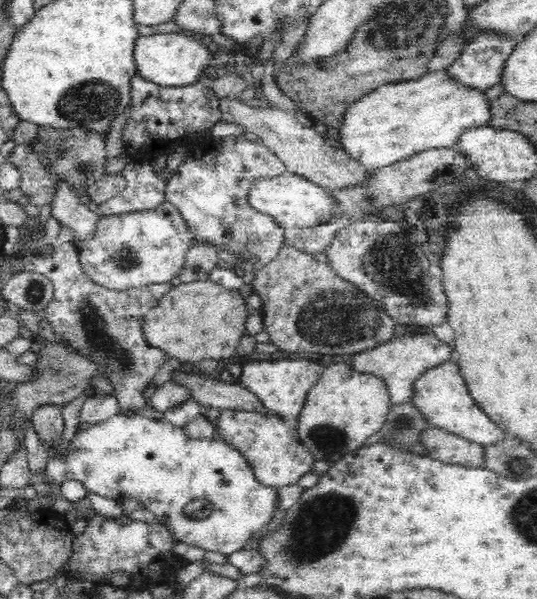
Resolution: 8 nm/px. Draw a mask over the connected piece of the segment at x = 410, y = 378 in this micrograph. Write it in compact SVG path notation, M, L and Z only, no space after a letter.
M418 332L414 336L395 337L372 349L366 349L352 356L354 367L360 371L370 371L382 375L388 383L392 403L408 402L416 394L416 382L428 370L452 360L454 348L442 342L433 333Z

